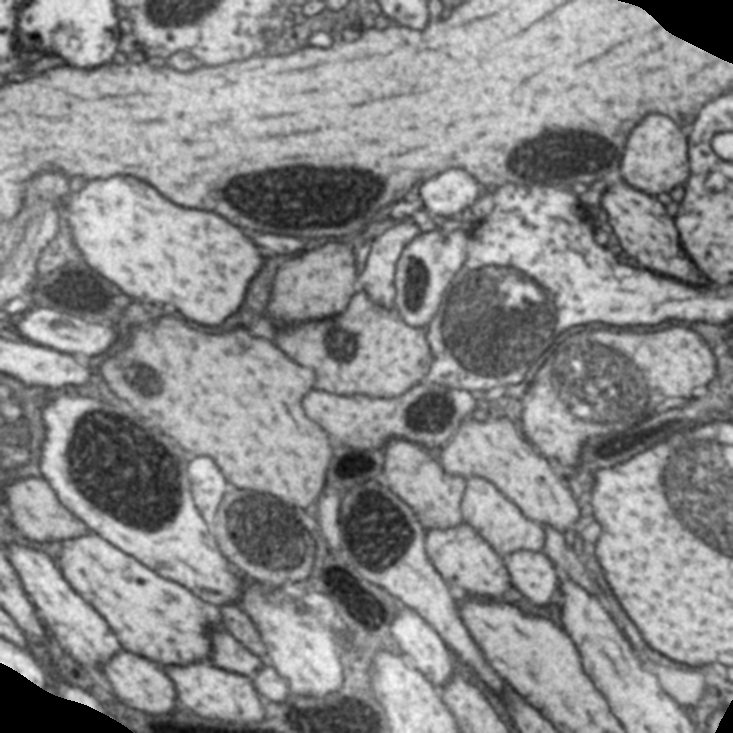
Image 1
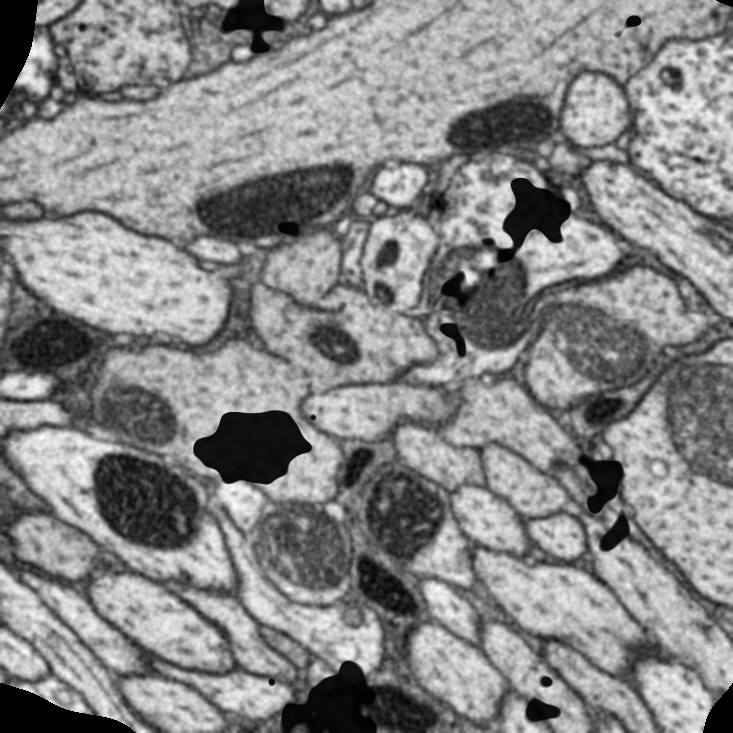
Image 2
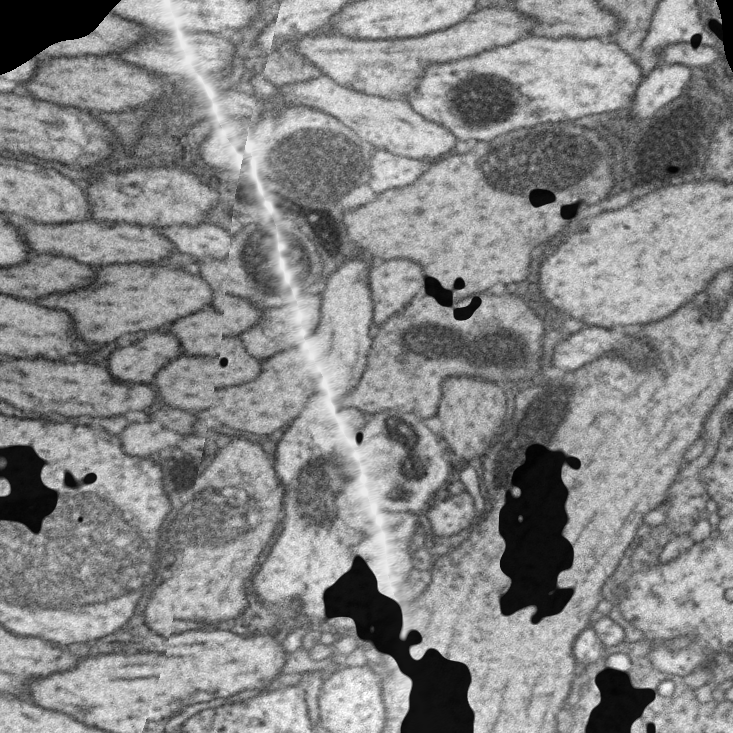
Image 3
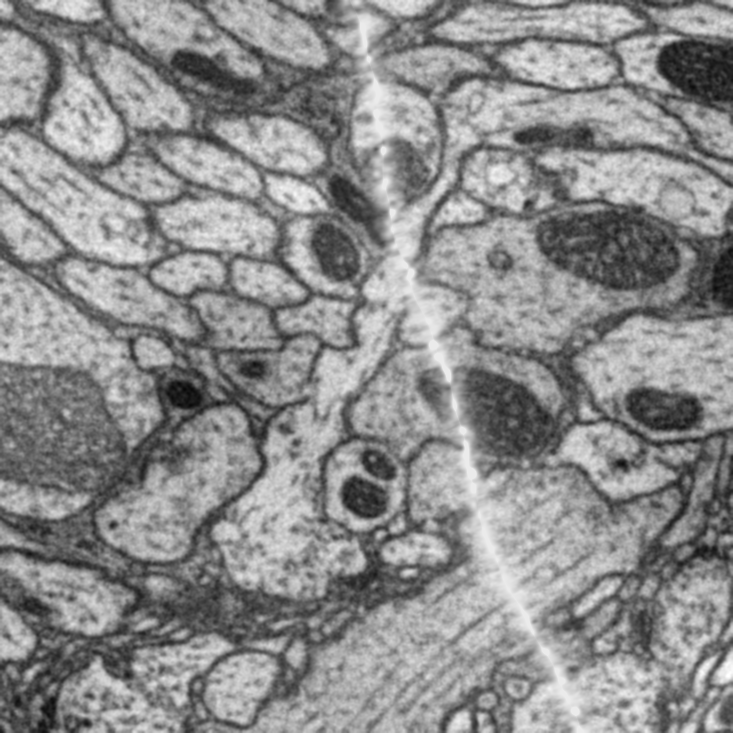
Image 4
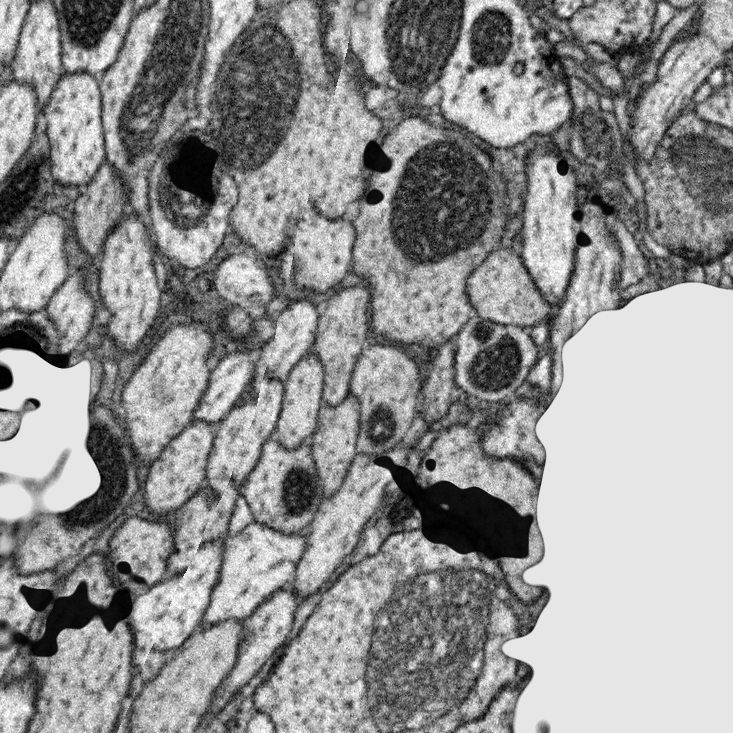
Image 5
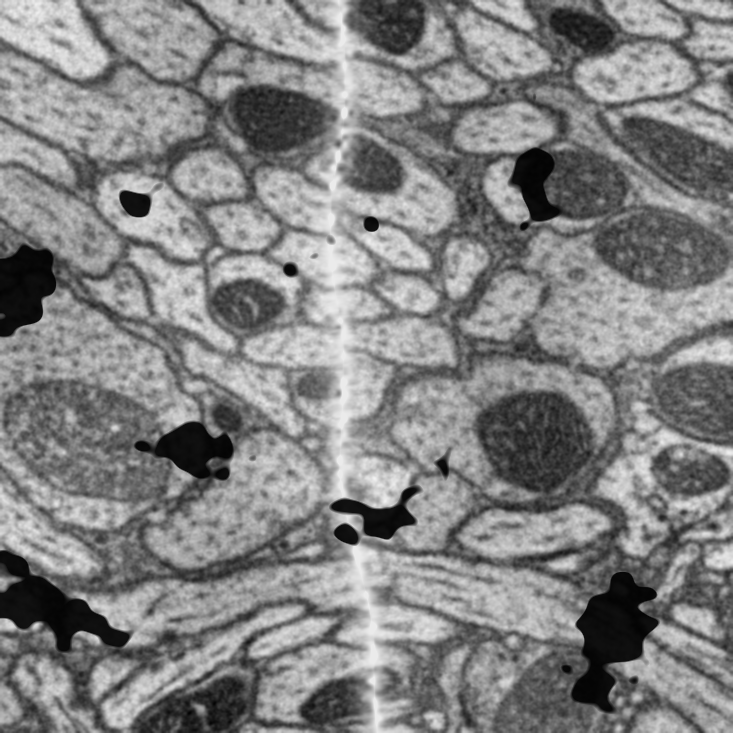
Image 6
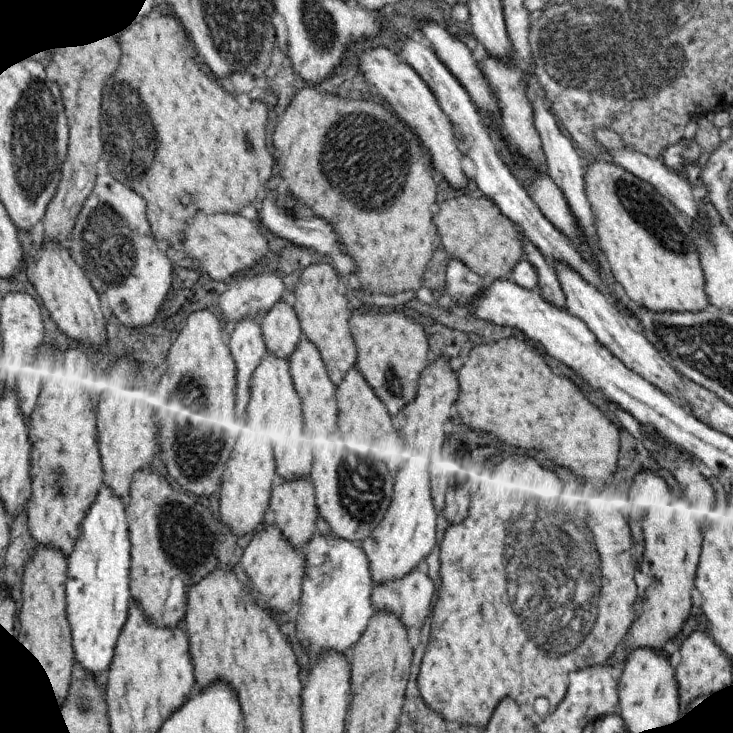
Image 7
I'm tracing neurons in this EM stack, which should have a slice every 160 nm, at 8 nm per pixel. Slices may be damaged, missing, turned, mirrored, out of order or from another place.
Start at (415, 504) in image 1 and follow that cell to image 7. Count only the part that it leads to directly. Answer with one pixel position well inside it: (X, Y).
(320, 307)

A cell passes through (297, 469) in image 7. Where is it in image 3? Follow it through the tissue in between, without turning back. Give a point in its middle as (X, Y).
(124, 300)

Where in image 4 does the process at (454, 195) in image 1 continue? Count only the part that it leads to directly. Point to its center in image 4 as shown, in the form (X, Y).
(418, 549)

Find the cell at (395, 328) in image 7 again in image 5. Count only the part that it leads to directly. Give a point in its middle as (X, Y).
(386, 377)

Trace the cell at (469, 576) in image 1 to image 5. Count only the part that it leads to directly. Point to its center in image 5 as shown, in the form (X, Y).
(303, 394)

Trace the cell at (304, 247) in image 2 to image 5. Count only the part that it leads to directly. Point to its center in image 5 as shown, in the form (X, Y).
(500, 289)

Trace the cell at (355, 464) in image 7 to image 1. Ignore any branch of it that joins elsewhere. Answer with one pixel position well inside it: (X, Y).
(532, 574)

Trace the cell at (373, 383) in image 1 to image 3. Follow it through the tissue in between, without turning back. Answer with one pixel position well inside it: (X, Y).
(498, 339)

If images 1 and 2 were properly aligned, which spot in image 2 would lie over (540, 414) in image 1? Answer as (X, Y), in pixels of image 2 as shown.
(557, 385)

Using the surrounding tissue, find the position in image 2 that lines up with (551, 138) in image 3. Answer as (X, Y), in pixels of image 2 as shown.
(101, 420)

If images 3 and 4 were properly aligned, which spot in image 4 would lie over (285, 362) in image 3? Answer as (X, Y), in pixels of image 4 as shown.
(287, 341)

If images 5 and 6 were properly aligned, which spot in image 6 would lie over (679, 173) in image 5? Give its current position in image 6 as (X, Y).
(555, 665)

